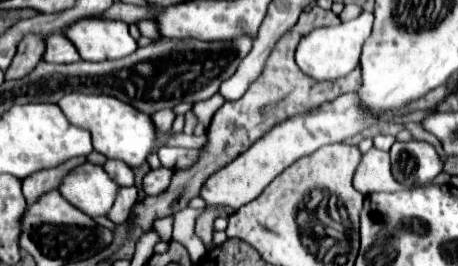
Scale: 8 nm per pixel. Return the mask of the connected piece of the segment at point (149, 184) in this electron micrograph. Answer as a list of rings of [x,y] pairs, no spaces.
[[[156,168],[156,170],[150,170],[144,180],[142,180],[142,190],[148,194],[148,196],[156,196],[160,192],[164,192],[170,184],[170,178],[172,178],[172,170],[170,168]]]

